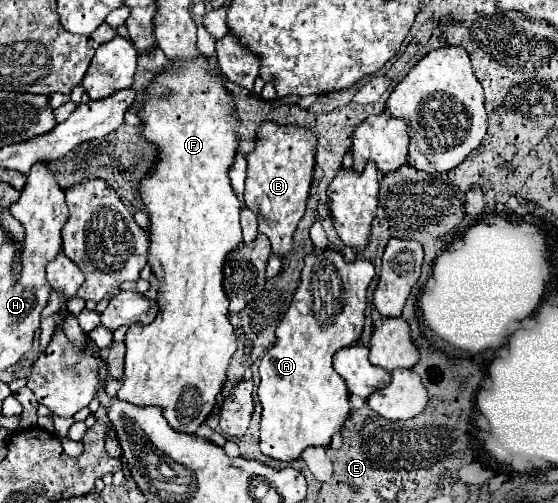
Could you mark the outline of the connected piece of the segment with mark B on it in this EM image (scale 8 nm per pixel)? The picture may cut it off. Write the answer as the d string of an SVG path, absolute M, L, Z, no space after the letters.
M263 122L257 130L257 148L247 154L243 200L259 218L259 232L271 240L271 252L283 258L293 248L293 232L305 214L315 166L315 134L311 128L277 126Z

